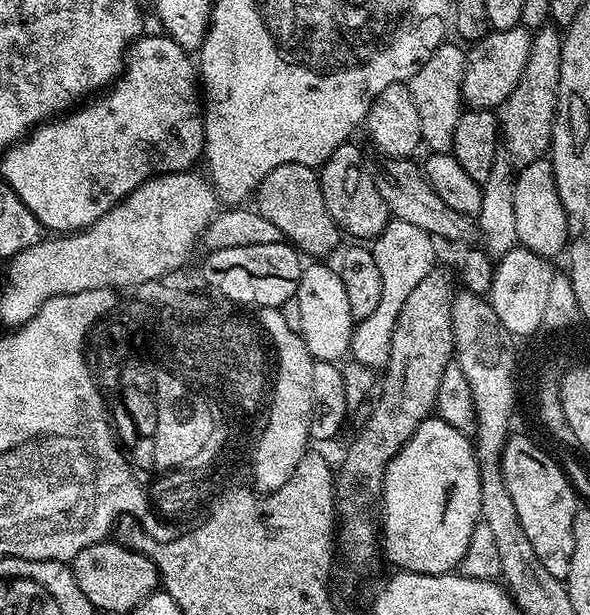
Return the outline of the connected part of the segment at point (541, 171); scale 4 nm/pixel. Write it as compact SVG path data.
M547 156L538 158L529 166L524 166L515 174L512 183L515 226L511 230L519 244L534 251L534 255L556 259L565 252L568 243L568 216L558 195L558 183L552 170L552 162Z

